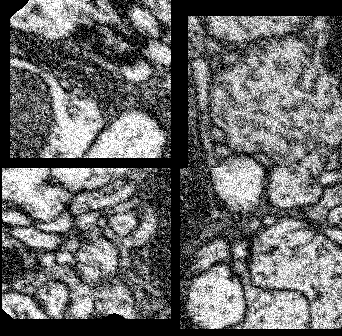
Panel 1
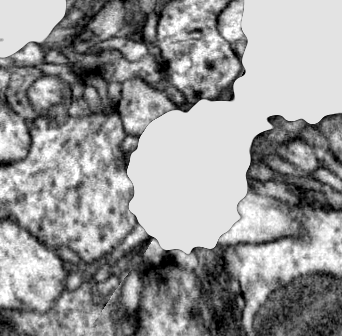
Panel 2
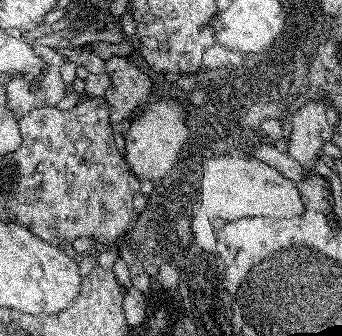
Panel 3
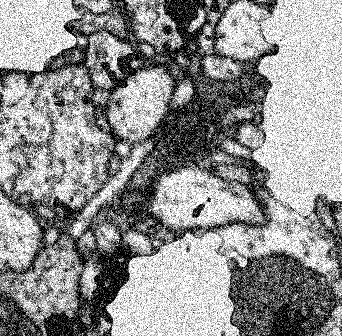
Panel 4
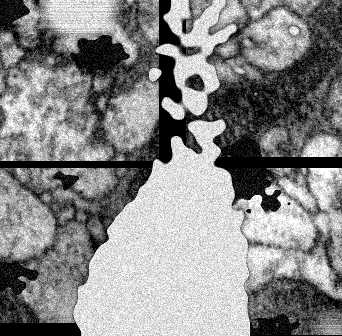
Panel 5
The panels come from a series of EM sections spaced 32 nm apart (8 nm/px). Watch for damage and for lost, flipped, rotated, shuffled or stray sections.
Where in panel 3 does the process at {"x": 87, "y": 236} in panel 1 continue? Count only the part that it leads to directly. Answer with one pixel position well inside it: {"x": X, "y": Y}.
{"x": 310, "y": 130}

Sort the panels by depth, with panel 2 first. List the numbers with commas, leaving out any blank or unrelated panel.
2, 4, 1, 3, 5

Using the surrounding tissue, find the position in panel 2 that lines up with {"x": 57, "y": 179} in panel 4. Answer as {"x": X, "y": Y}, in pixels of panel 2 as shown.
{"x": 84, "y": 223}

